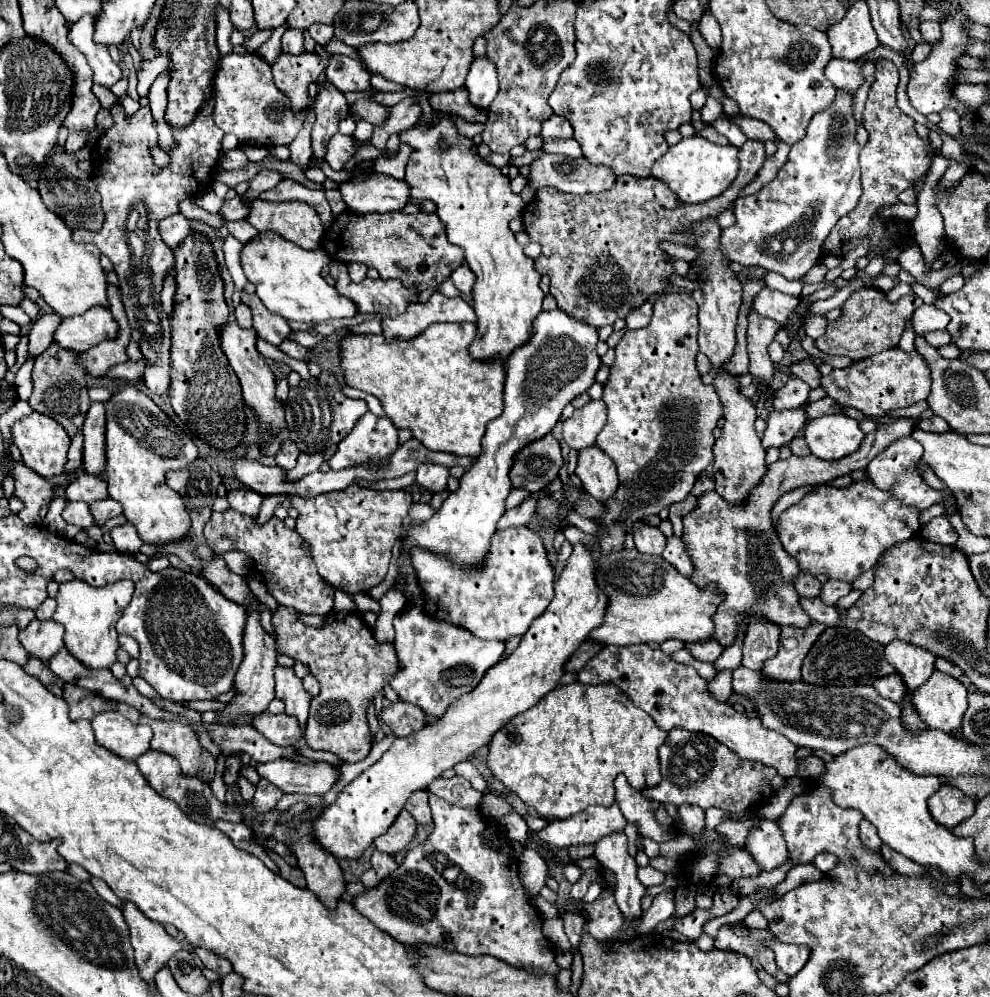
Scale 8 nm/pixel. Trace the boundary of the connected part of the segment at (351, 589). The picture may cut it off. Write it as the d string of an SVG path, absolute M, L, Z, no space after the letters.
M350 485L342 491L302 499L288 497L292 507L300 511L296 531L310 545L312 559L322 581L348 595L368 593L382 583L388 573L394 545L402 535L402 521L412 507L412 495L406 491L374 491Z

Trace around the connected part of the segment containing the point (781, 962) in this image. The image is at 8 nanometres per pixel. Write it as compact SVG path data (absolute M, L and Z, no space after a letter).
M772 941L772 951L778 967L790 977L796 975L810 957L810 949L806 945L788 945L780 941Z

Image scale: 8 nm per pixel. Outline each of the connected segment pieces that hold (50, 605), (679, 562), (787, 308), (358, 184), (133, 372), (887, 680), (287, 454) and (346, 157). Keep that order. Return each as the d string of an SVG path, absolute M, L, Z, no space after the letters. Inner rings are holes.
M48 597L48 599L42 603L42 607L36 611L36 619L38 619L38 621L48 621L48 619L52 619L54 611L56 611L56 601Z
M670 537L668 545L662 553L662 557L684 577L692 575L692 559L688 559L688 553L684 551L684 545L680 543L680 537Z
M762 287L762 291L756 295L756 299L752 303L752 309L764 317L778 321L784 327L788 323L788 319L794 315L796 305L798 305L798 297L784 295L770 287Z
M382 173L348 179L338 191L342 193L346 207L356 215L400 211L410 195L408 183Z
M146 359L140 361L126 361L108 371L110 379L126 379L126 381L138 381L144 377L144 369L148 367Z
M890 673L890 675L886 675L886 677L876 679L874 689L876 689L882 697L886 697L886 699L890 699L890 701L894 701L894 703L902 703L902 697L904 697L904 691L906 691L906 687L904 687L902 683L904 683L904 681L900 679L898 673Z
M284 439L284 447L280 451L280 455L276 455L276 463L284 469L290 469L296 465L300 451L296 451L296 447L292 447L292 443L288 443L288 439Z
M334 135L326 147L326 163L334 171L340 171L354 155L356 155L356 139L354 137Z

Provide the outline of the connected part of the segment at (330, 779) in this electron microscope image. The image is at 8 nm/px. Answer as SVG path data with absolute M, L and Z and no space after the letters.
M278 759L270 763L258 763L256 771L260 777L276 785L284 793L300 793L300 795L326 795L332 785L338 781L340 773L330 763L314 763L300 765L288 759Z

